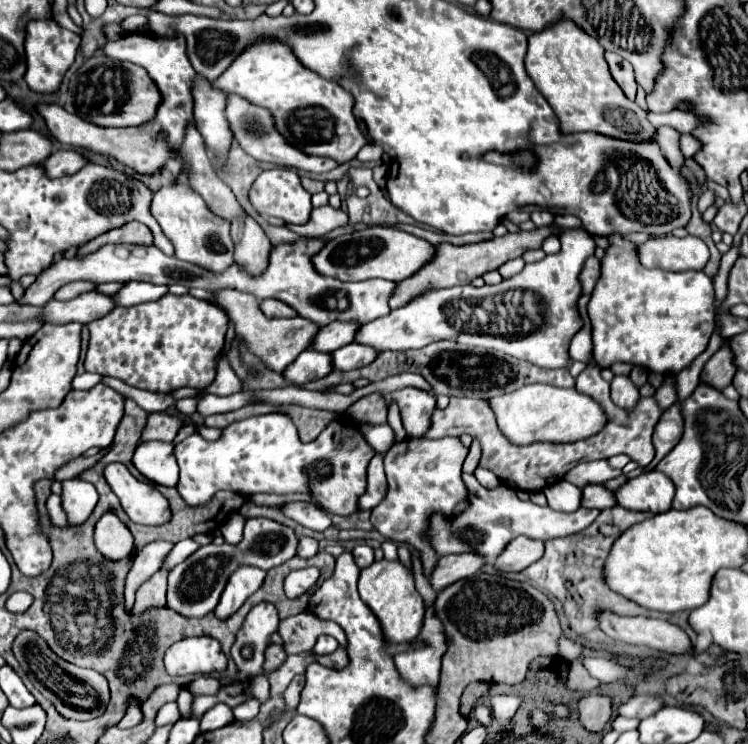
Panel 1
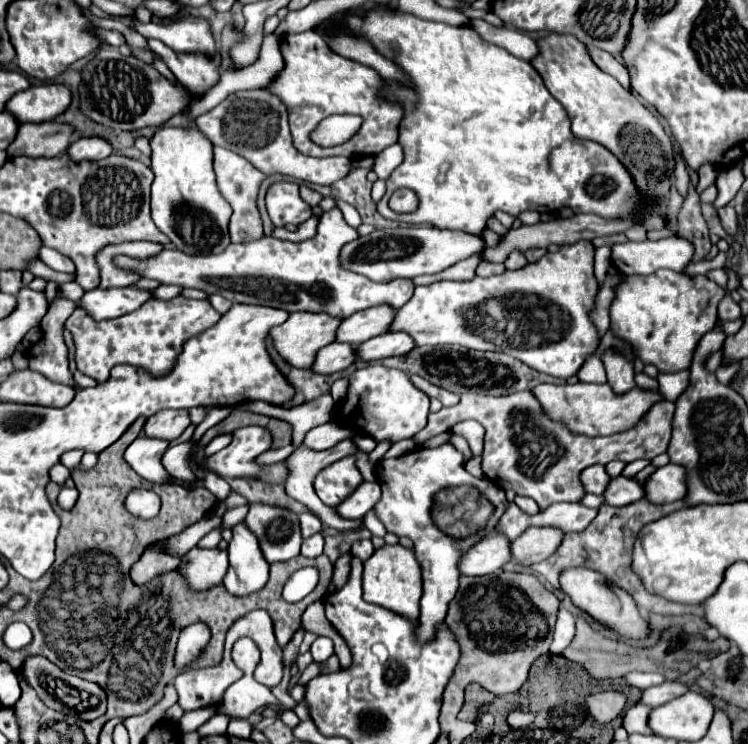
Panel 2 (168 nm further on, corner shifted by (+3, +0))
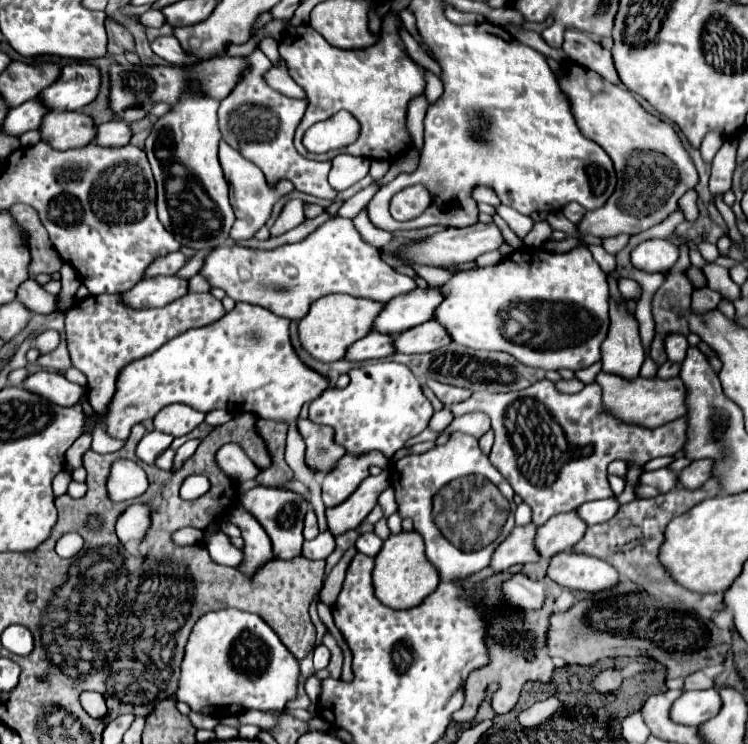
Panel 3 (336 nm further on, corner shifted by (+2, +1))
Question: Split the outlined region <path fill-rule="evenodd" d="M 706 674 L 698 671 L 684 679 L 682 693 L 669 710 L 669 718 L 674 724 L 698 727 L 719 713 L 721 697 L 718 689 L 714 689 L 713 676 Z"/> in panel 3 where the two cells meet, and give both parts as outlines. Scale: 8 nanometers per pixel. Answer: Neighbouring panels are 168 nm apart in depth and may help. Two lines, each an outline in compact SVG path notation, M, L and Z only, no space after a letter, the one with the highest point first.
M698 671L686 676L683 682L682 691L697 691L714 688L713 676L705 676L707 672Z
M718 689L682 691L670 706L669 718L674 724L698 727L714 718L719 713L721 705Z

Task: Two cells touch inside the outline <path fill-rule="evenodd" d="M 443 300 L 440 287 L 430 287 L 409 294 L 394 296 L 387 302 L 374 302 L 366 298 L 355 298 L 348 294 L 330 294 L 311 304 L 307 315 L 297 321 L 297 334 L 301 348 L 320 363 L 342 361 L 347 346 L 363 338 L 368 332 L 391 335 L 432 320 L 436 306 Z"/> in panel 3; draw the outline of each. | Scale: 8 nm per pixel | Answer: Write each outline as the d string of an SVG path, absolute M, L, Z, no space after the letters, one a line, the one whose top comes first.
M430 286L425 290L417 287L409 294L394 296L383 303L383 309L373 320L372 332L394 337L408 328L428 322L442 300L440 287Z
M348 294L323 296L311 304L304 318L296 320L301 348L320 363L342 361L347 346L372 331L373 320L380 309L383 309L382 302L374 302L366 298L355 298Z

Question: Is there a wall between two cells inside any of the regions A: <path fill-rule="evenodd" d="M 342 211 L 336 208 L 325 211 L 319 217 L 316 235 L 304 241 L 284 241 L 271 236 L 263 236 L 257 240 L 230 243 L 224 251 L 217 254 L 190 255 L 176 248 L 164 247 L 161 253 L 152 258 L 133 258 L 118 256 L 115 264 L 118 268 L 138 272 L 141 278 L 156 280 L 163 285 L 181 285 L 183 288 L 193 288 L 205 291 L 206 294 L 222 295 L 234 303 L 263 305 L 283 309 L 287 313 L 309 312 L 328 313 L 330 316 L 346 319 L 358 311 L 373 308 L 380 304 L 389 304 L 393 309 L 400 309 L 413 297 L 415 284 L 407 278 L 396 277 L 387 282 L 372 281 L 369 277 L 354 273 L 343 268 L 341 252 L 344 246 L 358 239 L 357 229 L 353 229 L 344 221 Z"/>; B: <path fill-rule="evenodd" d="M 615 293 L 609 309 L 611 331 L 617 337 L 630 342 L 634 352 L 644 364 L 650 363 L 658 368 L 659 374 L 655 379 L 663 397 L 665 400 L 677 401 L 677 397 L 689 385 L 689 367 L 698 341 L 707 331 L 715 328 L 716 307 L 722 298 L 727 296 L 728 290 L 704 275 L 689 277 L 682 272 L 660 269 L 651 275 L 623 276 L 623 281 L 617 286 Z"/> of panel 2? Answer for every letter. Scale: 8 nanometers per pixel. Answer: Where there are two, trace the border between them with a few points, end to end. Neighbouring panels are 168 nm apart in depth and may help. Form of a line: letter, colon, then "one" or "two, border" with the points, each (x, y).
A: one
B: two, border (688, 370), (683, 369), (675, 372), (659, 373)

